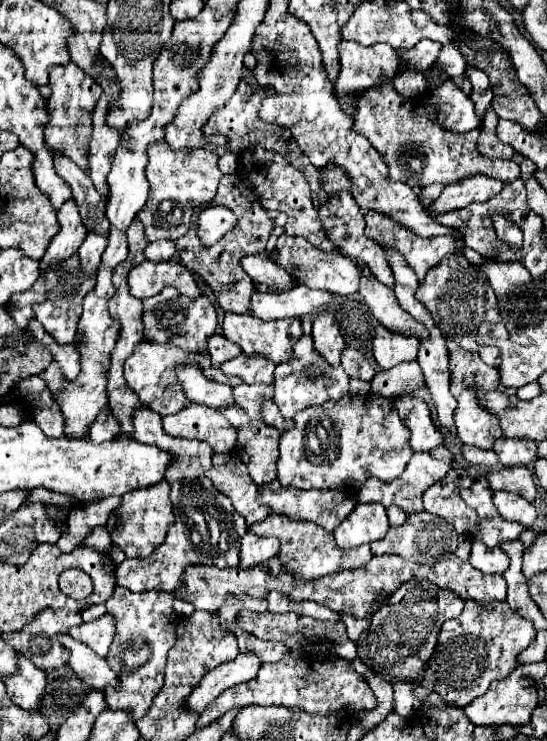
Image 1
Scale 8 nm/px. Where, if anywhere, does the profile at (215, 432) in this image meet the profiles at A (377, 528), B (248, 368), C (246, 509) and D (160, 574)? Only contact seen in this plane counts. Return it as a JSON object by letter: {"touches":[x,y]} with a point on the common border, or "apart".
{"A":"apart","B":"apart","C":{"touches":[224,452]},"D":{"touches":[184,437]}}

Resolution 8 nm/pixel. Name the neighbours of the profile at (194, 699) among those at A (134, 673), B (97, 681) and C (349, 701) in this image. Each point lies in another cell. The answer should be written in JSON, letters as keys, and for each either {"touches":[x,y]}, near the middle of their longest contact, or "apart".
{"A":"apart","B":"apart","C":{"touches":[231,688]}}

